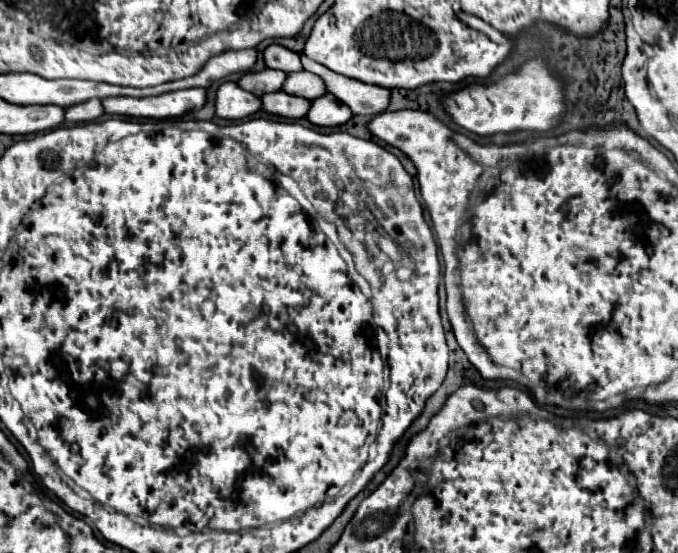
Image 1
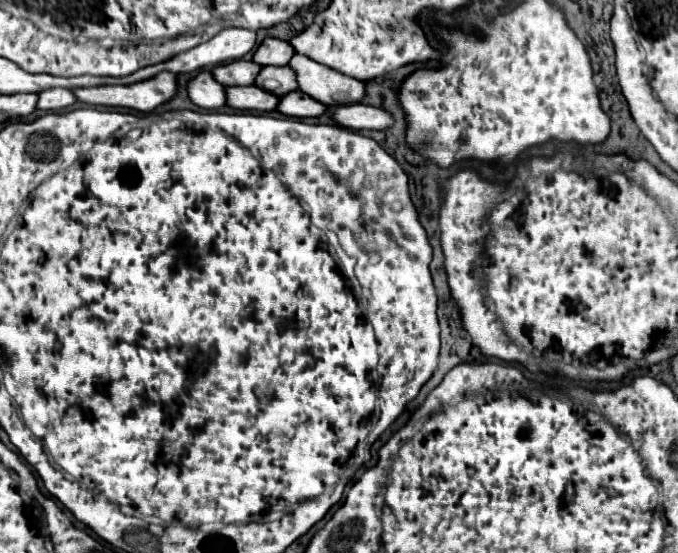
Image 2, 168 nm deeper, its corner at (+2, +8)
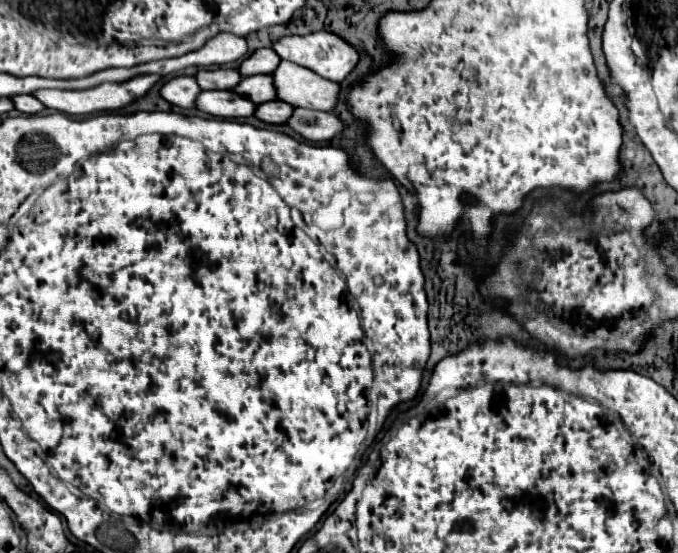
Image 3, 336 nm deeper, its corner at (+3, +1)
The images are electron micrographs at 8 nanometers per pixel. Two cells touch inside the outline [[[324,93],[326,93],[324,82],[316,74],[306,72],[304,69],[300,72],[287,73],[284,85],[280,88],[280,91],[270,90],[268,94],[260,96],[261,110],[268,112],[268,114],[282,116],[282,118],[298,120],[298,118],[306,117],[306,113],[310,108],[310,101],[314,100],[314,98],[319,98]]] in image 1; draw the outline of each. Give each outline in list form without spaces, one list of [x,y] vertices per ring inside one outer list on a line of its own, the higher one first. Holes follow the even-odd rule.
[[[302,69],[300,72],[287,73],[284,85],[280,88],[280,91],[312,101],[314,98],[324,95],[326,88],[319,76]]]
[[[270,90],[268,94],[263,94],[263,96],[260,96],[260,101],[261,110],[264,112],[290,120],[306,117],[310,108],[309,100],[277,90]]]

